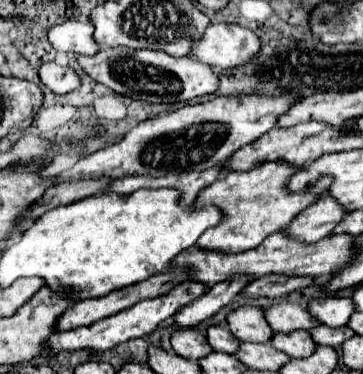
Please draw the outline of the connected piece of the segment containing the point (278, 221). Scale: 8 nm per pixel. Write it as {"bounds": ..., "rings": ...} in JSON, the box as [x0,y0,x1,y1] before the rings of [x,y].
{"bounds":[196,160,332,252],"rings":[[[280,160],[280,162],[264,162],[260,166],[254,166],[252,170],[244,172],[228,172],[220,182],[212,182],[204,194],[196,200],[196,206],[218,206],[224,210],[224,222],[220,226],[214,226],[212,230],[204,232],[200,236],[198,246],[208,250],[222,250],[222,252],[244,252],[250,248],[256,248],[268,234],[284,230],[306,206],[314,204],[318,198],[326,194],[326,190],[332,186],[330,176],[320,176],[314,184],[306,186],[300,192],[290,192],[288,182],[300,168]]]}

